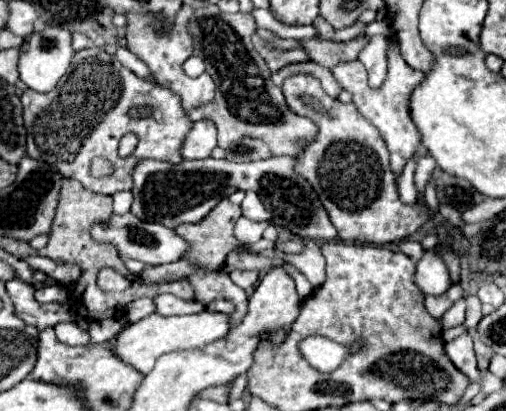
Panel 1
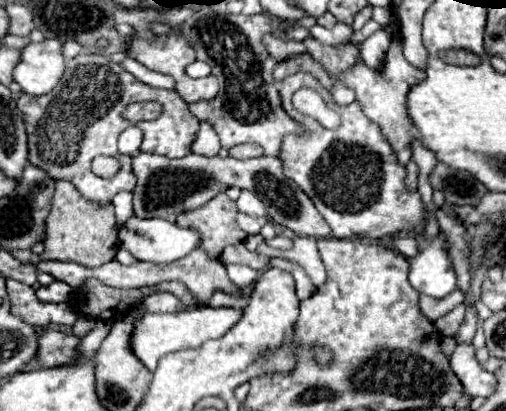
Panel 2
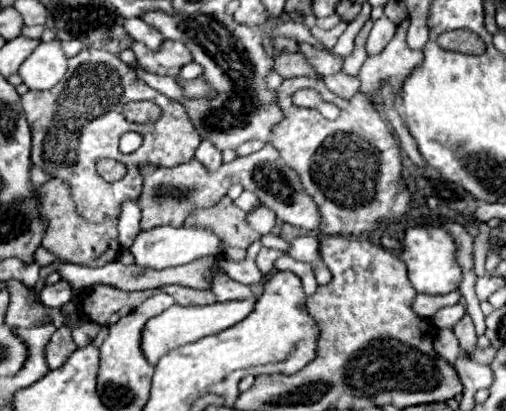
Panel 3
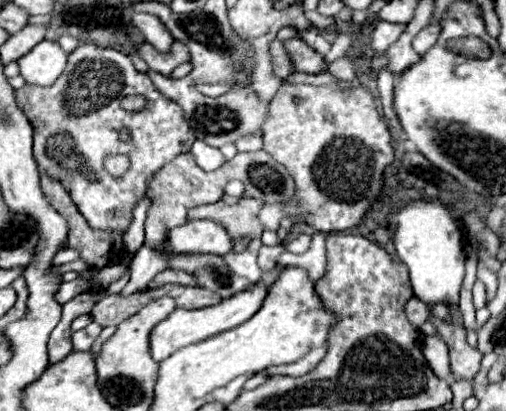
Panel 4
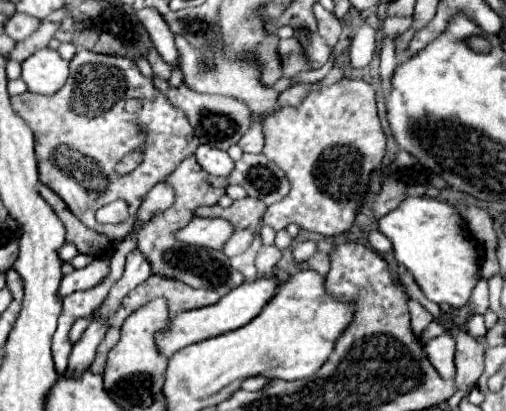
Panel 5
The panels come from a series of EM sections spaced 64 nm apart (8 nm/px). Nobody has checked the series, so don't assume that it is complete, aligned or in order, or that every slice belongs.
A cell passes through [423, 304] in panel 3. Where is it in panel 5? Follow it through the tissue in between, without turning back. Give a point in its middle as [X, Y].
[421, 317]

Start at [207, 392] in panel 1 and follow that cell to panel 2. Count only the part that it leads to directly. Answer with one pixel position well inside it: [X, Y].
[216, 402]

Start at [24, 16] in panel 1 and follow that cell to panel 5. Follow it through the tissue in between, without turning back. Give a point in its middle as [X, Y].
[40, 4]

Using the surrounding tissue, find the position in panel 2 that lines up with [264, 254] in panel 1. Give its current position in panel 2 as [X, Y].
[260, 251]

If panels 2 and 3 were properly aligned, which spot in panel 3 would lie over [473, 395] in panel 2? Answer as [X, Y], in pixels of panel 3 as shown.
[475, 388]

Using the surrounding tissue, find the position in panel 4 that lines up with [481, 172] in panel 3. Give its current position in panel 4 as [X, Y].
[476, 160]

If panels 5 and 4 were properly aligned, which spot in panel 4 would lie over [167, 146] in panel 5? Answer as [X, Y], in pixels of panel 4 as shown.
[162, 142]

